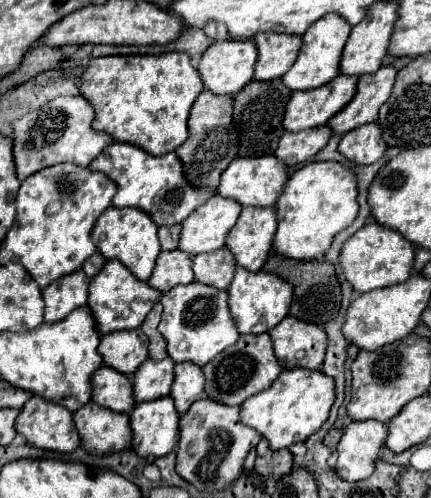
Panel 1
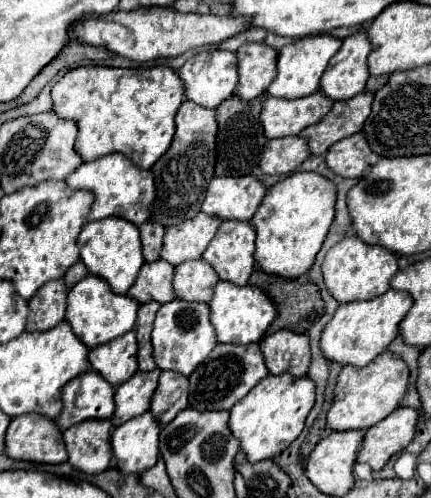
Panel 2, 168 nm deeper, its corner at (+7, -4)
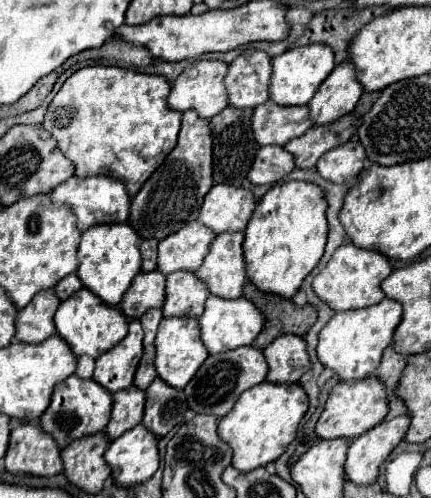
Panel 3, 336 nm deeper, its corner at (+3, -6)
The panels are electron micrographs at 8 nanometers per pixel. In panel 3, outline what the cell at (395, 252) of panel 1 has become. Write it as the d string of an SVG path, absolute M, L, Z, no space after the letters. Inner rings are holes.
M347 242L339 246L339 250L333 254L327 266L315 276L313 290L335 312L351 310L351 308L365 308L365 306L379 304L385 298L385 292L381 290L381 282L391 272L393 272L393 266L383 254L377 254L373 250L363 250L363 248L357 248L353 242Z

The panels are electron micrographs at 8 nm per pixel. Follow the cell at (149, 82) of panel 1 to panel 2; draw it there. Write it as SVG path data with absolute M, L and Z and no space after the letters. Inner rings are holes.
M83 66L69 70L51 90L53 112L77 124L75 152L83 162L121 152L133 158L141 170L149 170L171 146L175 114L183 104L181 78L169 66L155 68L107 68Z

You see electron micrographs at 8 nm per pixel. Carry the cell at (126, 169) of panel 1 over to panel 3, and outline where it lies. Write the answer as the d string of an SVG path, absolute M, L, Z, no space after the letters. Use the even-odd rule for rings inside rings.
M97 174L89 178L71 176L63 184L59 184L51 194L53 202L69 204L77 214L77 226L81 232L85 232L89 226L95 224L115 224L115 222L127 222L131 216L131 194L127 192L123 180L117 180L109 174Z

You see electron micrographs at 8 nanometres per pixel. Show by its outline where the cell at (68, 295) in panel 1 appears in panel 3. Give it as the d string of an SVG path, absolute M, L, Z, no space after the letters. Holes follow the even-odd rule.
M43 290L29 302L29 306L21 308L17 314L17 340L27 344L39 344L47 340L55 332L53 316L59 306L59 296L55 290Z

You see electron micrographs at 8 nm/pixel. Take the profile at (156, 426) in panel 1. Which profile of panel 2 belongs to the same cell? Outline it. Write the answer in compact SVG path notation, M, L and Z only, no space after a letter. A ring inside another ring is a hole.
M145 412L137 418L117 426L111 436L111 450L117 460L113 464L123 474L141 474L141 472L145 472L145 468L153 468L153 464L157 462L157 456L159 456L159 424L153 418L153 414Z

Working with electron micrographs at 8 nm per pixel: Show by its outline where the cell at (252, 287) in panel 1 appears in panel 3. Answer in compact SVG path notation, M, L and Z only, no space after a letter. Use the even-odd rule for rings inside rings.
M209 296L205 302L205 312L199 318L199 326L201 326L201 338L209 354L219 354L219 352L227 352L227 350L235 350L239 346L251 344L265 326L265 314L251 300L243 296L237 300Z

